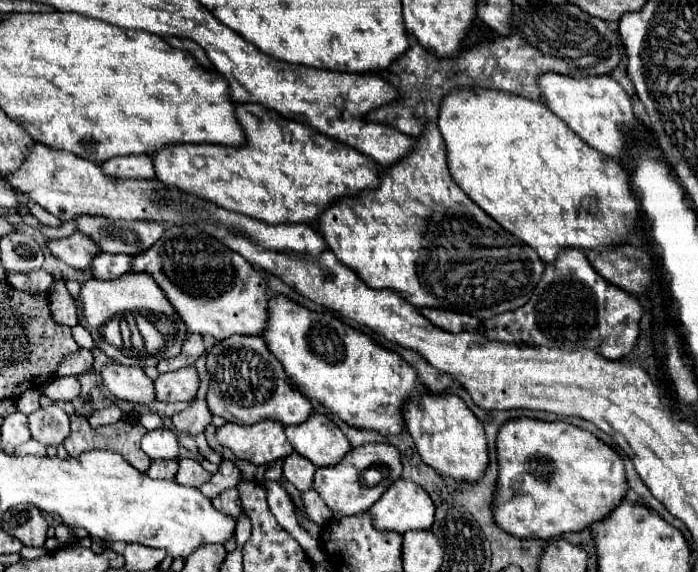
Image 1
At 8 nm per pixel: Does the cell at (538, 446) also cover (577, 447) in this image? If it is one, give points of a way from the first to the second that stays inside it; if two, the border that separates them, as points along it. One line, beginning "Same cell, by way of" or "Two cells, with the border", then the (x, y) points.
Same cell, by way of (559, 451)

